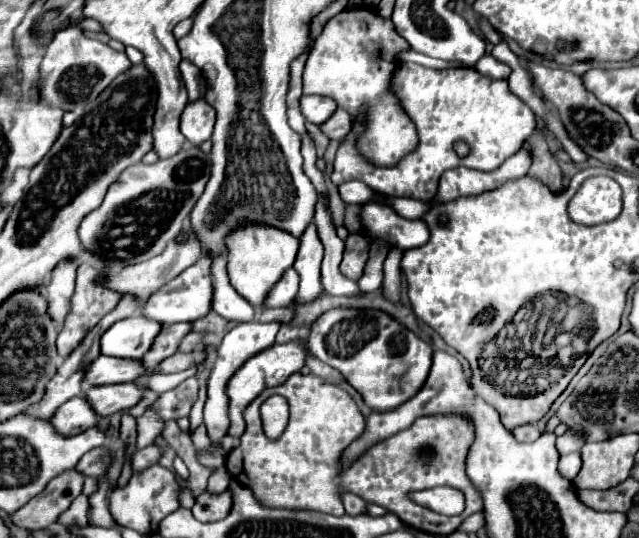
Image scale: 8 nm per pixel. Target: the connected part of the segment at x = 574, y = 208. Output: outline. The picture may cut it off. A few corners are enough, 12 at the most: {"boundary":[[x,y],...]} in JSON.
{"boundary":[[590,177],[568,205],[570,219],[598,225],[618,217],[620,185]]}

